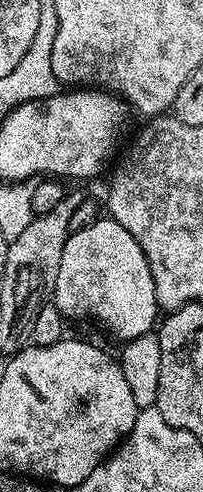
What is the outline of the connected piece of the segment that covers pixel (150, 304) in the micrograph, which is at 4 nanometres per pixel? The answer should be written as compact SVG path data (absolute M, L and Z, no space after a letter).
M112 219L96 220L91 226L70 234L60 255L60 271L52 293L53 305L63 318L91 317L99 321L118 343L151 332L160 317L148 259L140 243Z

